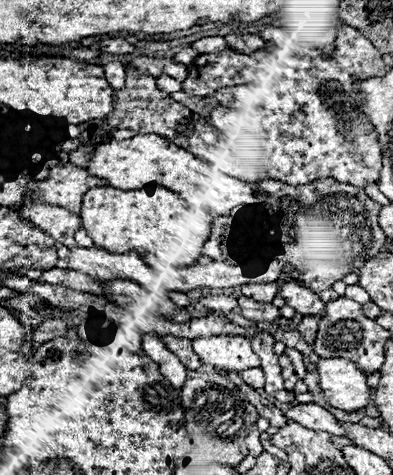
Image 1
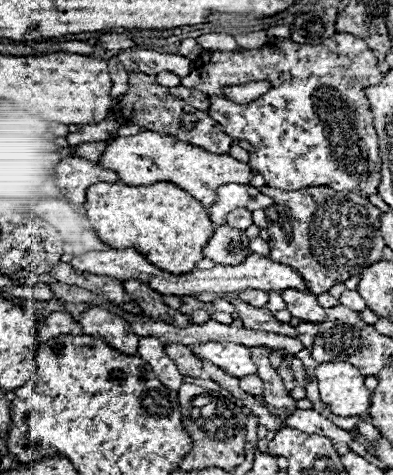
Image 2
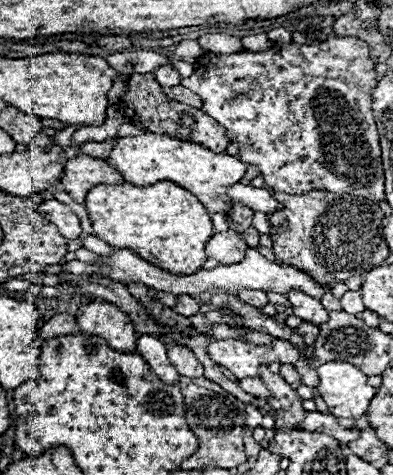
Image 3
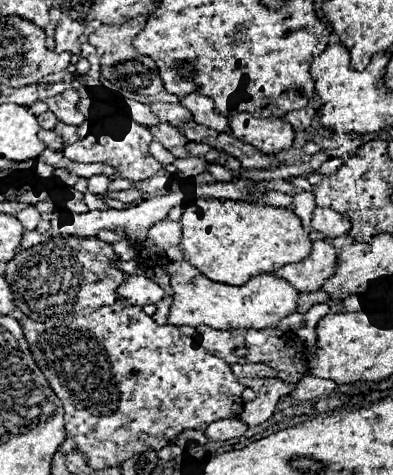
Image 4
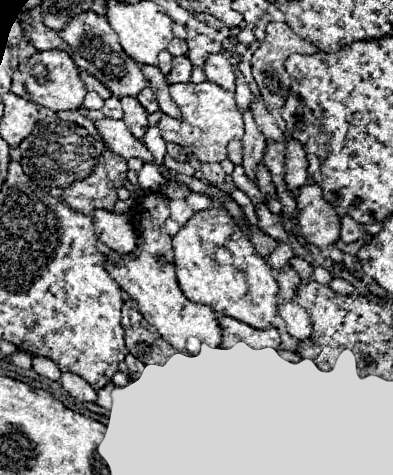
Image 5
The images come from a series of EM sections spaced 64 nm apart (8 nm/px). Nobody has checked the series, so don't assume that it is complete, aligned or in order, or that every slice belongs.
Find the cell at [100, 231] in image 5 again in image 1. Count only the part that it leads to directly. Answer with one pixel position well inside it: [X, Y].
[229, 192]

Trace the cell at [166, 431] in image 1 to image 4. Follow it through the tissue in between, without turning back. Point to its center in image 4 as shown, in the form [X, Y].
[209, 35]

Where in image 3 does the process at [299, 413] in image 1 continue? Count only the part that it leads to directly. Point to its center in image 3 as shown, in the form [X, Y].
[316, 422]

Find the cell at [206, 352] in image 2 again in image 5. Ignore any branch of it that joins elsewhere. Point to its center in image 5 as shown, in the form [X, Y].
[210, 120]

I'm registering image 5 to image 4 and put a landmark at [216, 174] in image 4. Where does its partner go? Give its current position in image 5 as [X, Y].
[256, 209]

